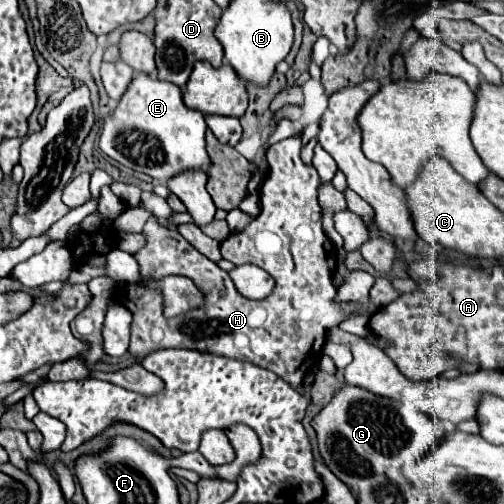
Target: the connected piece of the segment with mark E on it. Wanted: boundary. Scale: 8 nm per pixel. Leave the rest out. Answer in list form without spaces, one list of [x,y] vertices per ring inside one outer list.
[[[136,73],[116,109],[102,119],[98,147],[120,165],[166,181],[184,169],[208,171],[210,161],[204,133],[204,115],[184,105],[178,85],[146,73]]]

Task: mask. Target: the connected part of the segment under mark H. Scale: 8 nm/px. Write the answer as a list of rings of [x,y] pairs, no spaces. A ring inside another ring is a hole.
[[[300,137],[284,139],[268,149],[270,169],[260,193],[262,213],[246,229],[228,235],[222,243],[224,259],[234,265],[254,263],[274,277],[276,285],[266,299],[250,301],[240,297],[228,273],[202,253],[196,253],[176,229],[160,225],[156,217],[146,221],[142,229],[146,245],[134,253],[140,265],[140,279],[124,283],[114,293],[132,313],[130,353],[134,357],[146,357],[164,347],[196,349],[250,361],[274,371],[292,387],[302,385],[302,377],[320,357],[328,331],[342,321],[342,309],[334,303],[336,289],[332,285],[332,273],[338,263],[334,247],[322,231],[322,213],[318,205],[320,177],[314,167],[302,163],[300,151]],[[166,275],[184,275],[192,279],[204,295],[204,305],[180,317],[166,319],[162,293],[150,287],[150,281]]]

